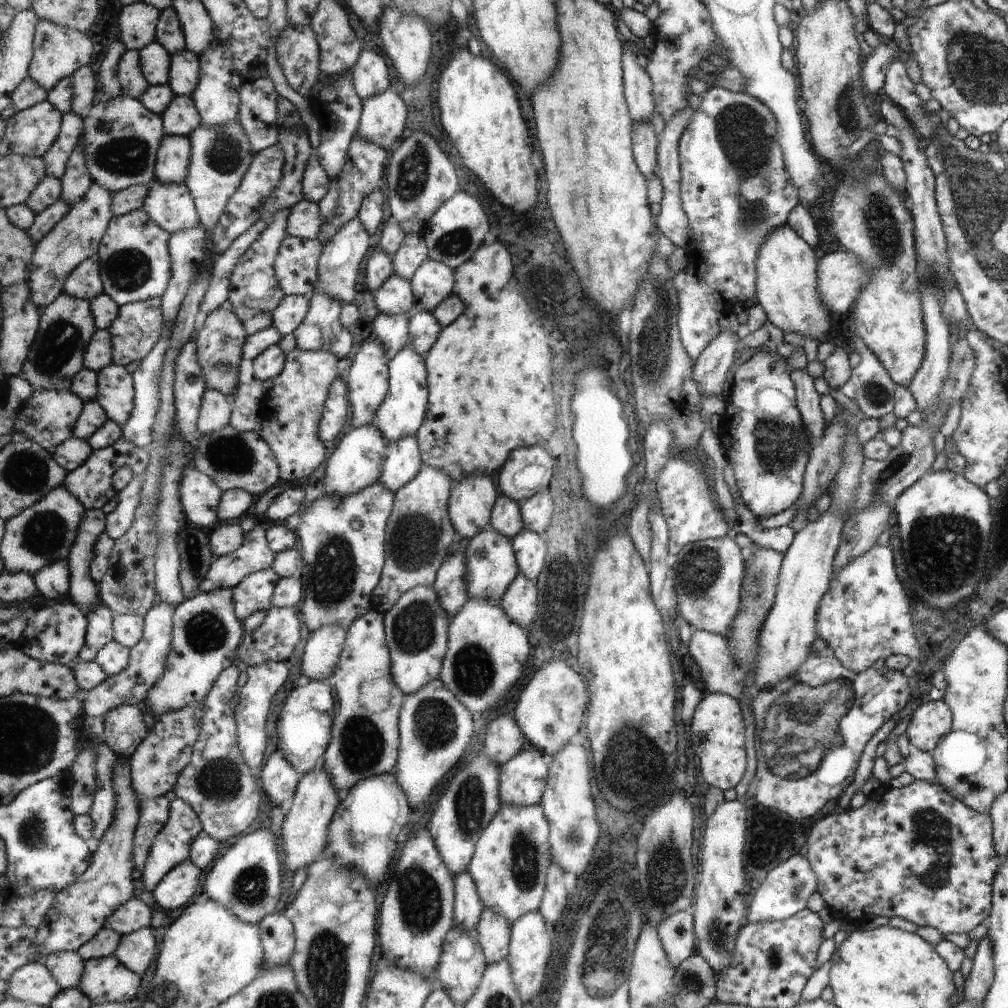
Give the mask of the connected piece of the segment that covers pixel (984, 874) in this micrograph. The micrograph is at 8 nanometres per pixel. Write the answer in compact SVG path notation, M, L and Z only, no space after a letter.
M915 779L912 784L903 788L892 788L890 786L879 788L871 792L866 803L858 809L841 810L836 809L836 812L831 816L826 816L818 820L810 831L810 836L807 840L806 857L812 870L816 872L818 884L816 891L827 904L827 908L832 912L834 919L847 924L865 924L872 918L878 916L886 916L886 918L902 918L908 920L917 927L932 926L941 934L956 934L970 932L974 930L982 920L986 921L990 914L990 894L994 894L992 890L992 880L995 880L995 875L998 874L1000 867L1000 856L995 845L994 824L991 820L991 814L984 812L976 812L975 809L968 808L966 804L958 797L953 797L941 784L930 784L928 781Z

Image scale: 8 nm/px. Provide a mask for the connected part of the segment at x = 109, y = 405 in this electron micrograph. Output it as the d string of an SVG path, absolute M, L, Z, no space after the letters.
M112 363L99 372L99 398L109 418L123 429L136 412L135 376L125 366Z

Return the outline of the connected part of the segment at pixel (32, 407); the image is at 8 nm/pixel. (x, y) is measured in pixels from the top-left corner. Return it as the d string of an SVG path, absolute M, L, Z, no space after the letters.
M44 390L35 391L32 400L22 412L16 423L16 430L25 432L32 440L39 442L53 455L58 452L61 444L75 436L75 430L83 415L85 401L72 391Z

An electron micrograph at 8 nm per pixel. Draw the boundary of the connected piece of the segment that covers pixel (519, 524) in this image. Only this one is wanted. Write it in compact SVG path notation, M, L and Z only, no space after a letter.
M500 493L499 500L495 503L495 510L492 511L490 526L496 528L511 541L526 528L519 505L512 500L512 497Z

